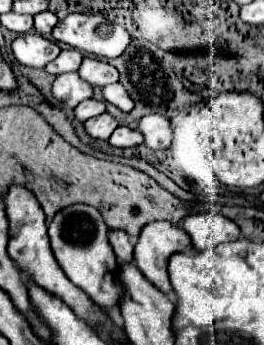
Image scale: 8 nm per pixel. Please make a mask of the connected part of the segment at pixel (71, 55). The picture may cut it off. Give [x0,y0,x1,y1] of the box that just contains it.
[44,49,82,75]

